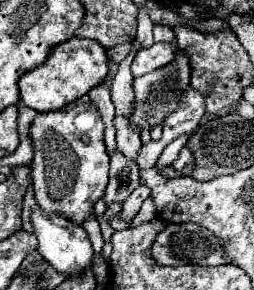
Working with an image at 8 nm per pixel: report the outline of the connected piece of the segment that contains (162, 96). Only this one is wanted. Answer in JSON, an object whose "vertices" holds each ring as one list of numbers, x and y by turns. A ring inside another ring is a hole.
{"vertices":[[175,51,175,57,171,63,163,65,157,71,151,71,143,77,133,79,133,91,135,91,135,101,133,101,133,111,129,113,129,123,135,125,139,131,141,129,151,129,155,125,163,125,165,117,179,109,181,95,189,89,191,83,191,65,189,65,189,55,185,51]]}

